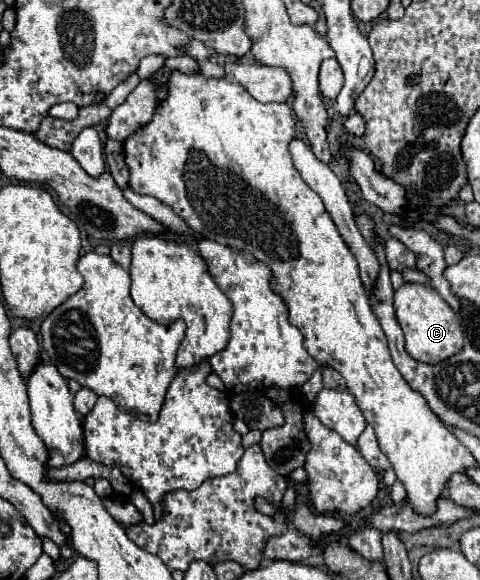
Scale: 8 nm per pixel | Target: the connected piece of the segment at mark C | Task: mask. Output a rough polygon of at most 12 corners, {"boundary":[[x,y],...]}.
{"boundary":[[426,284],[394,292],[408,354],[440,364],[460,352],[458,314]]}

